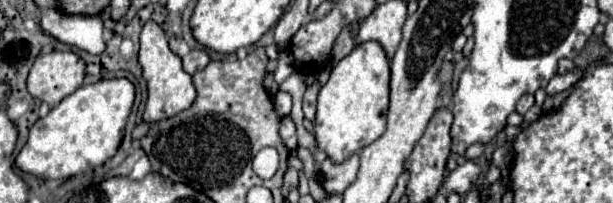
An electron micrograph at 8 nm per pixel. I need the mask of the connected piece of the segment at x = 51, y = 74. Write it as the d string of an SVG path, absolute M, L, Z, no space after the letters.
M51 51L39 55L29 71L27 89L35 99L55 107L63 97L83 85L85 67L85 61L73 51Z

